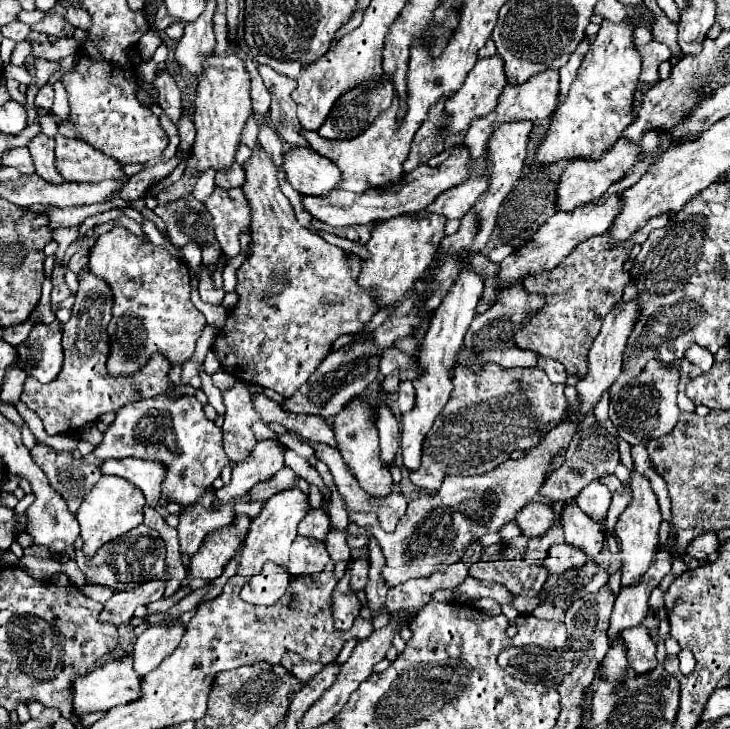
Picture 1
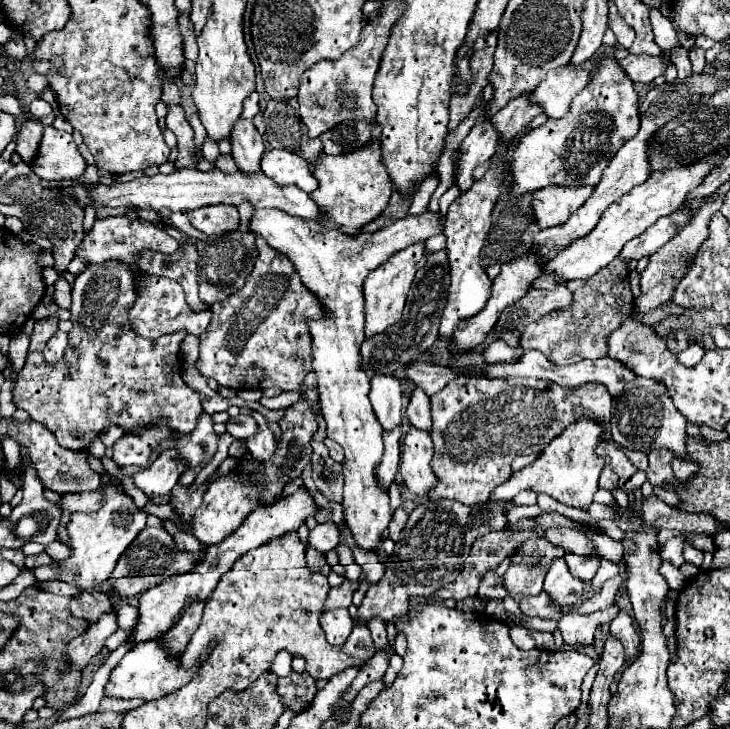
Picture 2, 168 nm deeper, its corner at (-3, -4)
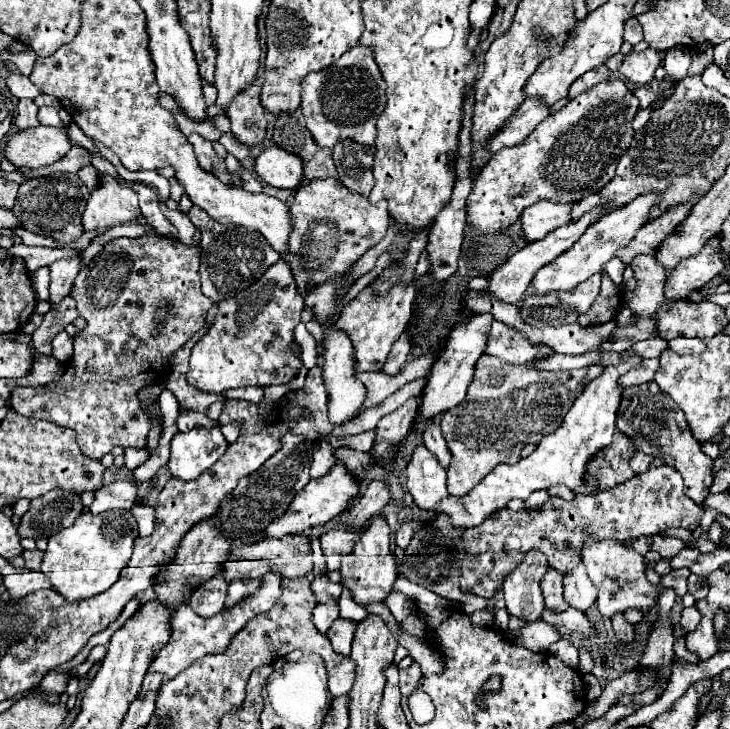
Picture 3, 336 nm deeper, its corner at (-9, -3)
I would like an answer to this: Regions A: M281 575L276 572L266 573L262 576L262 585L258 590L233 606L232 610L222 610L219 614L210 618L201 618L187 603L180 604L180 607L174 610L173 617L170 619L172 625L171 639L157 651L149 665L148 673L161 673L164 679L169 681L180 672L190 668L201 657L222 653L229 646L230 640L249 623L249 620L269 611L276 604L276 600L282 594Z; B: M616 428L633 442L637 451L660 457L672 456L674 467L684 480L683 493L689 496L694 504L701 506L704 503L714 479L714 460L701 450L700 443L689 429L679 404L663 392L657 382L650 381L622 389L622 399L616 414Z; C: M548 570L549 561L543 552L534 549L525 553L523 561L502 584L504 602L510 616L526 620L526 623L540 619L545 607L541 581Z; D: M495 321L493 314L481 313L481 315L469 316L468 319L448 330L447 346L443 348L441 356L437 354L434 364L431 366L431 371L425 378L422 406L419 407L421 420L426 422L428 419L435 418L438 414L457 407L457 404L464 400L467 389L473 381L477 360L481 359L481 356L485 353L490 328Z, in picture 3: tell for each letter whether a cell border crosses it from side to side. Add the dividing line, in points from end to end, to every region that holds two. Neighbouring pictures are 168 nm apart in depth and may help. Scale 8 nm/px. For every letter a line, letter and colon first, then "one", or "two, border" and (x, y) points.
A: one
B: one
C: one
D: one

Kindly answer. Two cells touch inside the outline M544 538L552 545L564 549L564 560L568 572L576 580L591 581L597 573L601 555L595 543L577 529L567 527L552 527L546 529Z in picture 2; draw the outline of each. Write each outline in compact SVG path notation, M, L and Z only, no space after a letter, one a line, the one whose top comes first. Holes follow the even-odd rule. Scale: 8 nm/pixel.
M552 527L546 529L544 538L552 545L564 549L564 552L571 552L576 556L588 557L589 559L601 558L595 543L583 531L567 527Z
M565 552L565 564L567 564L568 572L571 573L576 580L582 582L591 581L597 573L600 565L599 559L589 559L588 557L576 556L571 552Z

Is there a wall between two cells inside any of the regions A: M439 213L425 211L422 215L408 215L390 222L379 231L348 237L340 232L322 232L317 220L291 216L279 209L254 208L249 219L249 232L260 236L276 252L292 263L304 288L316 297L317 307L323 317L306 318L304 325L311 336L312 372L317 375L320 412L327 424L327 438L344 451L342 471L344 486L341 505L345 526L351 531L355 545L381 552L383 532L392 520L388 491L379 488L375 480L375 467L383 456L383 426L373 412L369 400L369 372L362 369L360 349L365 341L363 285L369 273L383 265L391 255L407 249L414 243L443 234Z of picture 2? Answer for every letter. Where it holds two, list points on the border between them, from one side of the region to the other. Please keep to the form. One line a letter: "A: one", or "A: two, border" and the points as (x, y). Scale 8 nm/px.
A: one

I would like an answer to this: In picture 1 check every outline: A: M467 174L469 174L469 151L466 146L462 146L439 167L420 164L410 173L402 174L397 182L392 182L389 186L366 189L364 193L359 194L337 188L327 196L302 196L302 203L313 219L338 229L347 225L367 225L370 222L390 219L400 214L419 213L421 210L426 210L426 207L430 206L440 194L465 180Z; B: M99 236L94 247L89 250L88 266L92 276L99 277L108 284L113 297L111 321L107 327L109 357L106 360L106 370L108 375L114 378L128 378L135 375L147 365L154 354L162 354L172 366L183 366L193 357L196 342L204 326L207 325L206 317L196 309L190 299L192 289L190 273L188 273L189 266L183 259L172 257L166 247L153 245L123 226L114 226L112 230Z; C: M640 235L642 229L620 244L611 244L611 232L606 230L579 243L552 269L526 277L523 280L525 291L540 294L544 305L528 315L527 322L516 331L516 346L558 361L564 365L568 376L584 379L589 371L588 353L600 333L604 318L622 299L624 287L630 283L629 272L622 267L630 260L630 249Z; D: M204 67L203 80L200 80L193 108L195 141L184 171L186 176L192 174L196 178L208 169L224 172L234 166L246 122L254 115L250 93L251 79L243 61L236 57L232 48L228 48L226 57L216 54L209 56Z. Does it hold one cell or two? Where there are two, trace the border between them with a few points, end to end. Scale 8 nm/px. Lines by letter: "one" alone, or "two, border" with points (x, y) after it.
A: one
B: one
C: one
D: one

